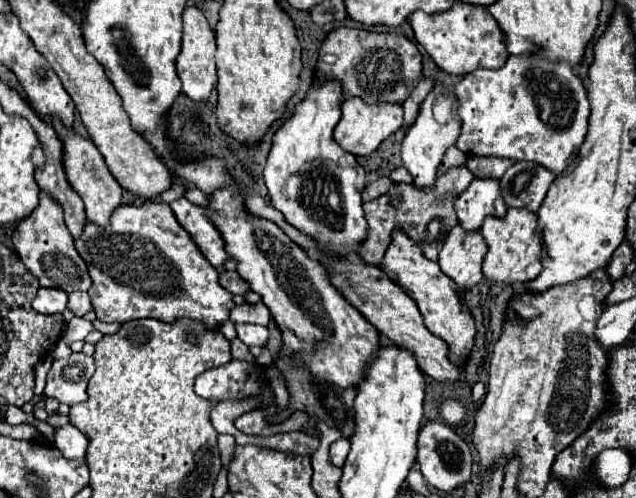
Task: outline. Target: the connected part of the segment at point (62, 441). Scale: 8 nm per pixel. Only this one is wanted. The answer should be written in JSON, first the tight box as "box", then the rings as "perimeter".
{"box":[55,425,87,459],"perimeter":[[[65,425],[65,427],[59,427],[55,433],[55,447],[67,459],[85,459],[87,439],[73,425]]]}

